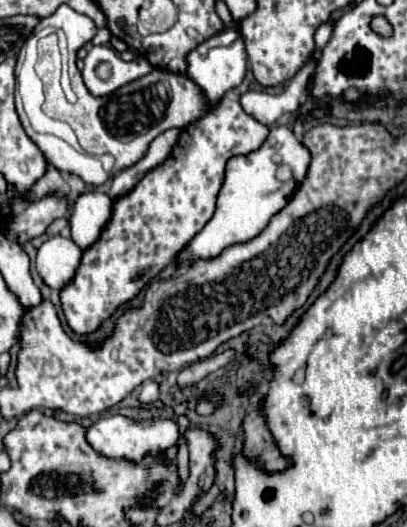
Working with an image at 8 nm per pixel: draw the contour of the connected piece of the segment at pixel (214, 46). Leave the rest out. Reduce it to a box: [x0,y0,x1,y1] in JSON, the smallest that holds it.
[185,27,247,106]

